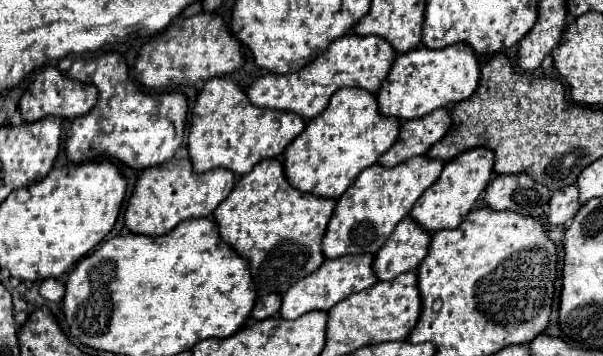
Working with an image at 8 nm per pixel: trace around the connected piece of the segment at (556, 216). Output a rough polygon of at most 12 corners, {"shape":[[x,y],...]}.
{"shape":[[576,186],[558,190],[548,202],[548,222],[566,226],[576,216]]}

